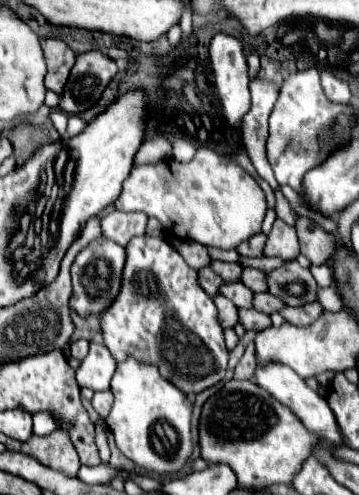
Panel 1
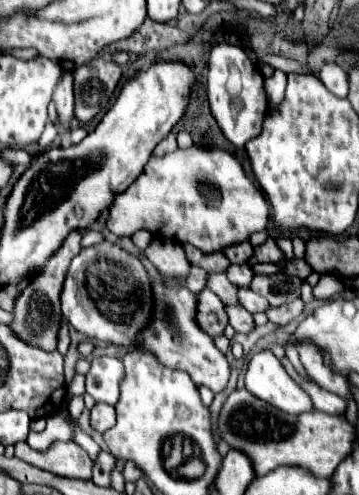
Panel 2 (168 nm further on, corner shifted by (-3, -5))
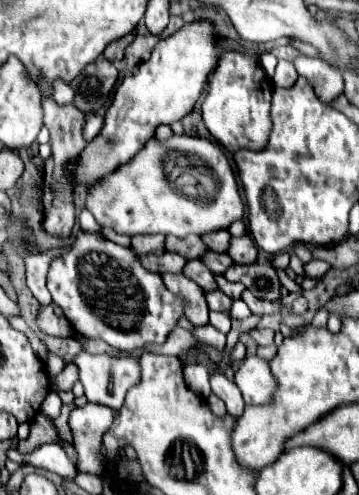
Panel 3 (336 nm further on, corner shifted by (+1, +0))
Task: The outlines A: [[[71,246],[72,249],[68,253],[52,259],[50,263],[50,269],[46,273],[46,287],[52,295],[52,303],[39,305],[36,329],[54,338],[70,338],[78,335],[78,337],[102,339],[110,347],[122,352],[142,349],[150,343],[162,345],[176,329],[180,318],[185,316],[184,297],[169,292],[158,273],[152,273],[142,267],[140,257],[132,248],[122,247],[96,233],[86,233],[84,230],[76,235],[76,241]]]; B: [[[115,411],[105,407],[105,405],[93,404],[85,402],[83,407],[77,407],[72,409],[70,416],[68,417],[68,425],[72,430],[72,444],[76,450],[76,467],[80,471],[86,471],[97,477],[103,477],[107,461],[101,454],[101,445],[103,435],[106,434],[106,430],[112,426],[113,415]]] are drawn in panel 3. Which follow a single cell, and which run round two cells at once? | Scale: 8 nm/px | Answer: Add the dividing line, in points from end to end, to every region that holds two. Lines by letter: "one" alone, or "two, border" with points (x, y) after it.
A: two, border (52, 302), (63, 312), (63, 316), (76, 334)
B: one

